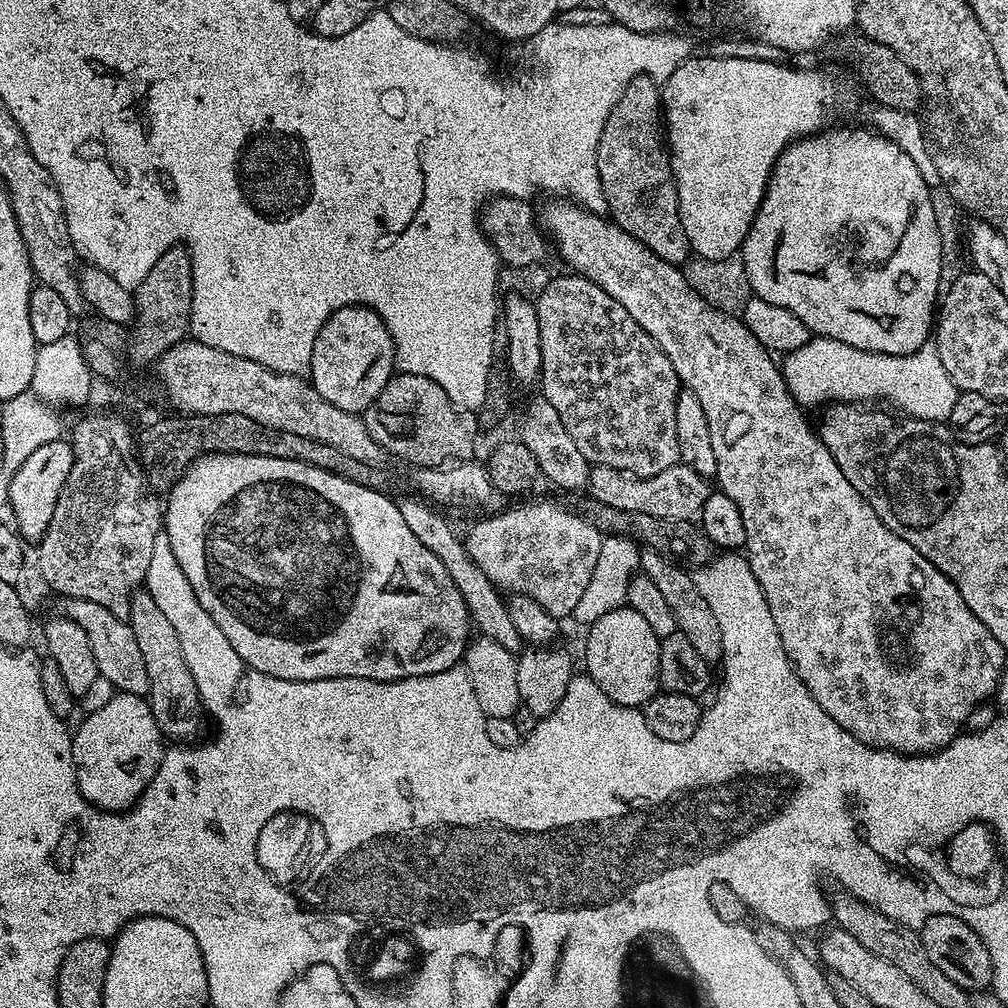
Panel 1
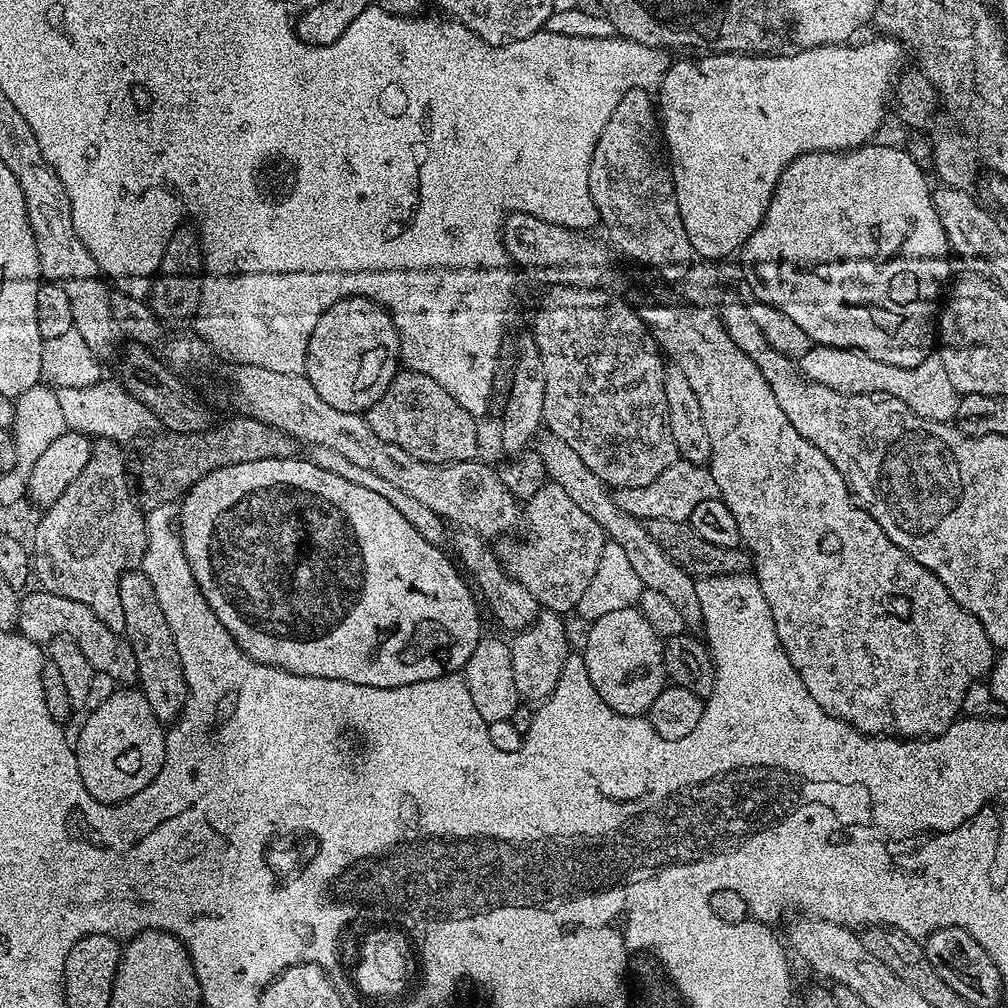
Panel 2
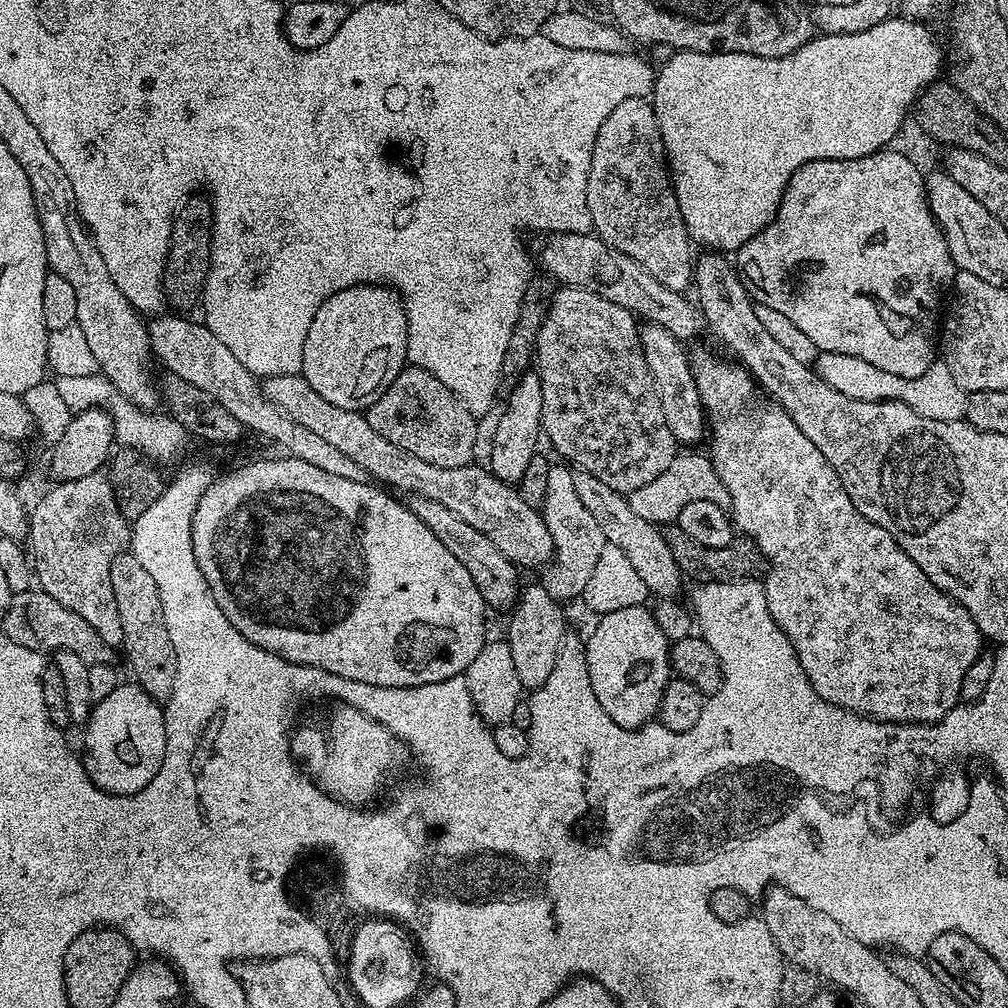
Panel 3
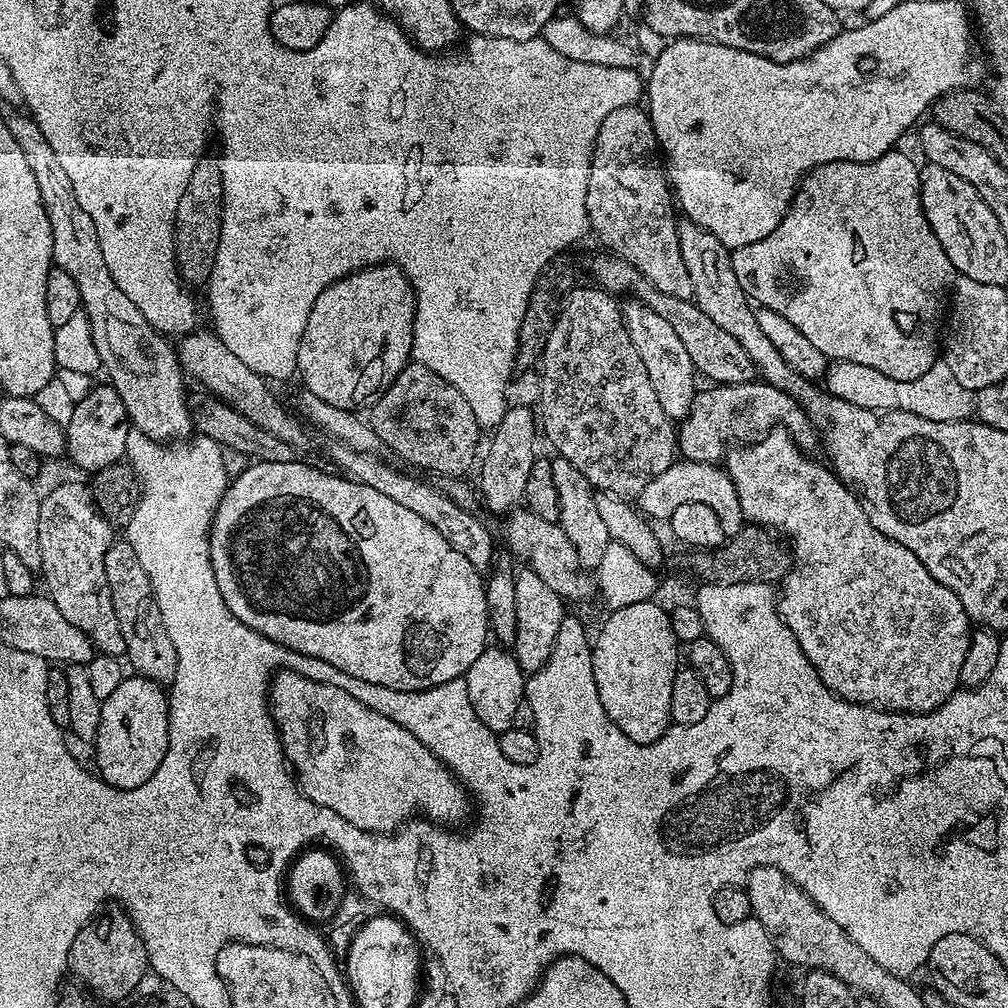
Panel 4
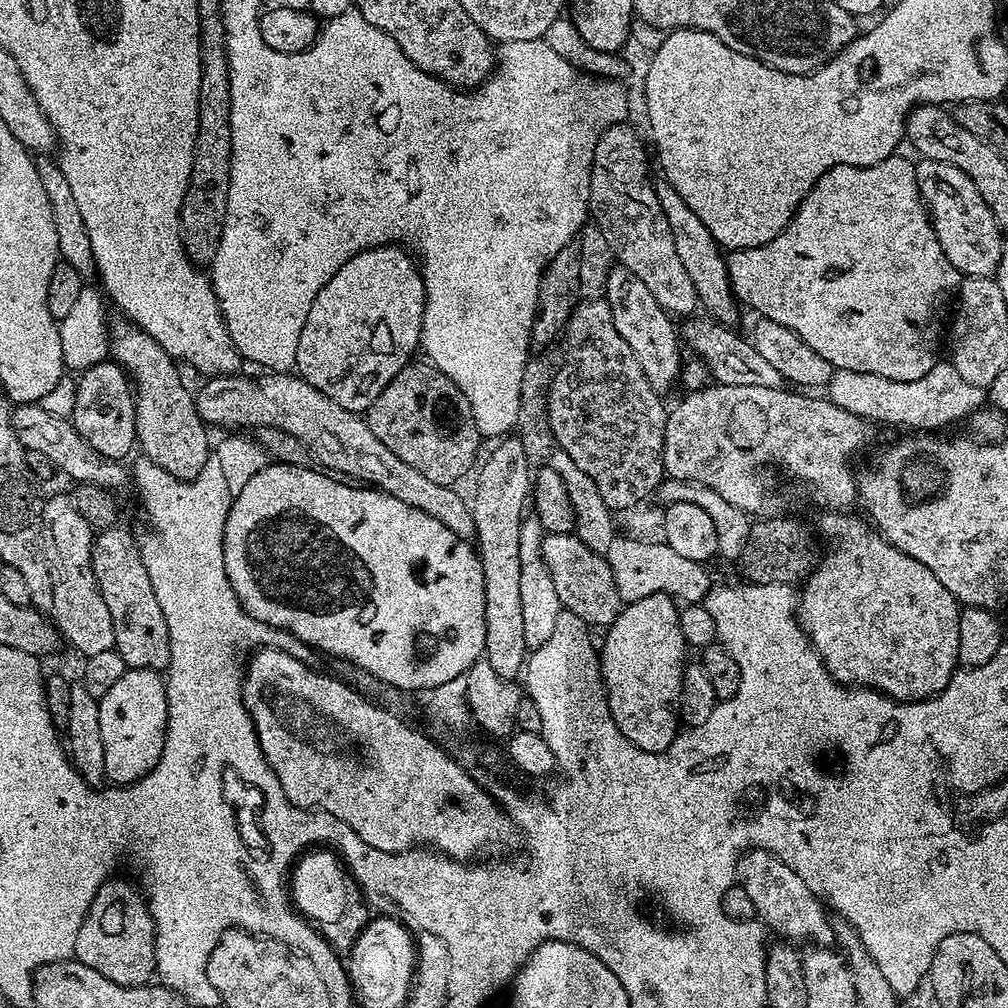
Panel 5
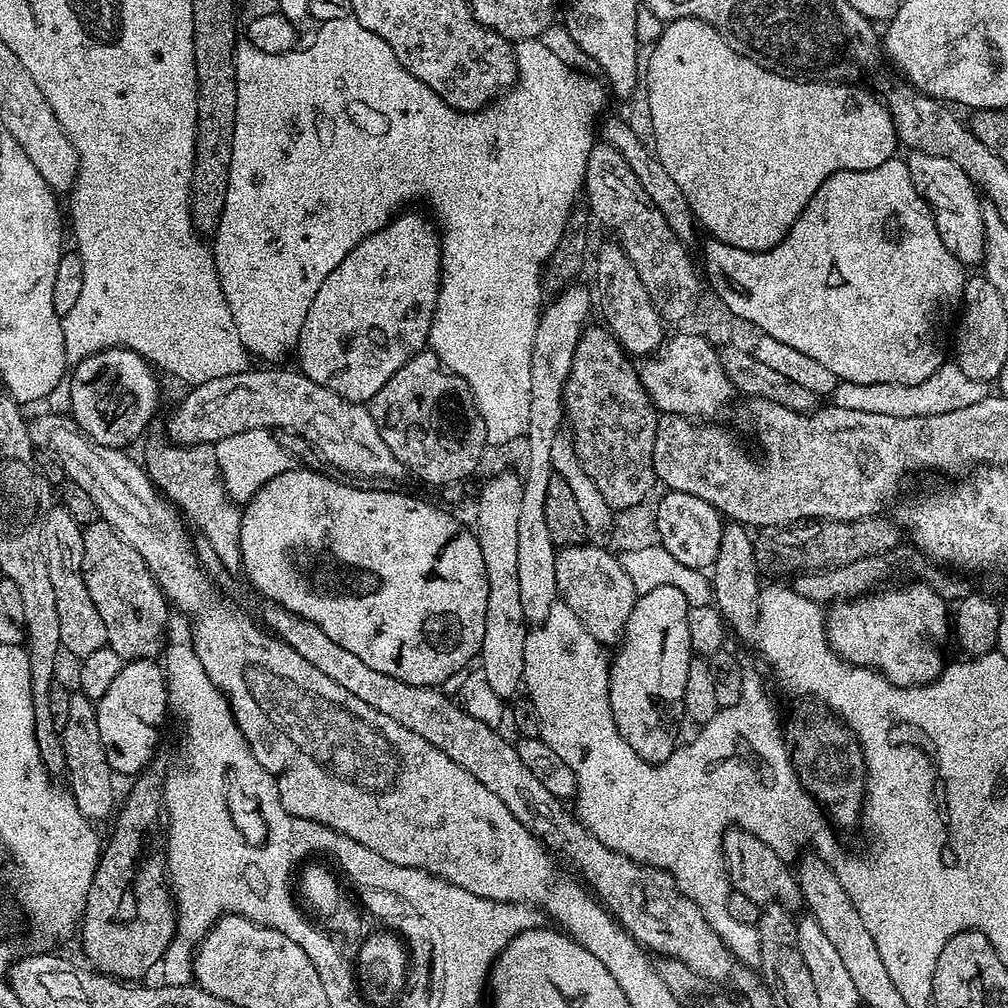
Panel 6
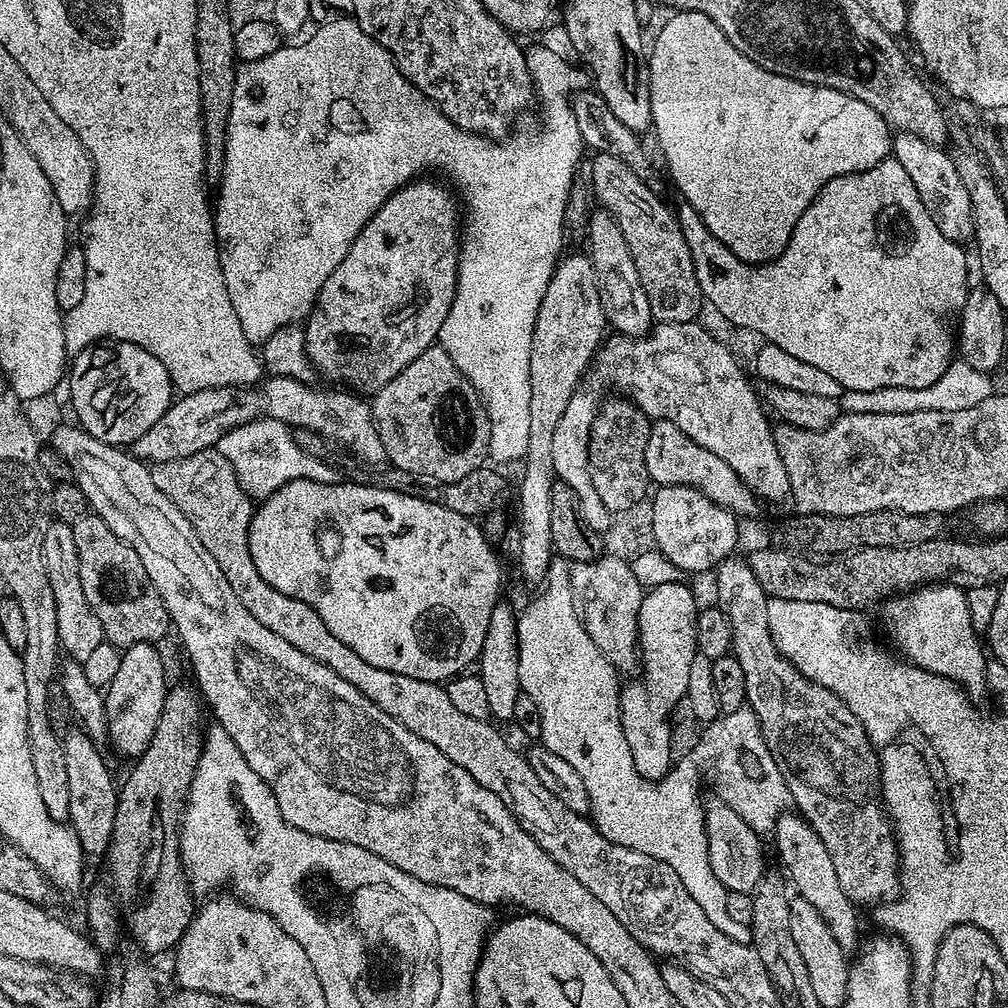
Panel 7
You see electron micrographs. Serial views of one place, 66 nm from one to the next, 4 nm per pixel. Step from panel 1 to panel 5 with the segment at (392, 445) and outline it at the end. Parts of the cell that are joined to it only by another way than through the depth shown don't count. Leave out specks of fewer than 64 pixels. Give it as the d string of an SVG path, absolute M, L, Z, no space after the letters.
M427 362L416 363L408 363L374 398L366 419L378 442L386 442L406 466L414 466L434 482L452 486L473 471L482 437L466 394L442 370Z

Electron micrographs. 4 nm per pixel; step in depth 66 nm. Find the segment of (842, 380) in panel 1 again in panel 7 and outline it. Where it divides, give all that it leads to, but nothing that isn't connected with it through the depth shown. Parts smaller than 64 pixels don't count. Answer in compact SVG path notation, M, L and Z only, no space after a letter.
M956 358L946 370L946 374L942 374L942 378L938 378L938 382L934 382L934 386L926 386L925 388L890 386L882 390L847 390L839 397L839 401L844 412L853 412L854 414L910 414L922 410L967 410L970 406L978 406L978 402L993 395L992 379L993 377L989 373L976 370L965 360Z

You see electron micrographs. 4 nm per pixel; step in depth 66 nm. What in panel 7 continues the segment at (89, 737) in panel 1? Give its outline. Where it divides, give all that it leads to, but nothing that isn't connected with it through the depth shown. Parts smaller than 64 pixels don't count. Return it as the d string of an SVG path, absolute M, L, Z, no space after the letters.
M135 644L123 649L118 662L118 674L104 692L104 705L108 719L107 739L124 756L135 758L150 746L154 730L158 730L158 718L162 718L162 706L168 696L170 680L164 677L164 660L156 644Z

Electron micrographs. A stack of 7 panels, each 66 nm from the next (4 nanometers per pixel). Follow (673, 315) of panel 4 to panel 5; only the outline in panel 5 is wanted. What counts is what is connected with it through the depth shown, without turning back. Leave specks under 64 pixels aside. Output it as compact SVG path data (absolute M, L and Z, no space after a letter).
M688 318L682 324L682 340L685 345L693 348L695 355L704 361L705 368L708 369L711 379L718 384L726 386L770 386L771 388L785 387L785 380L774 366L752 345L751 339L747 335L739 336L732 332L731 327L725 326L711 318L696 320Z

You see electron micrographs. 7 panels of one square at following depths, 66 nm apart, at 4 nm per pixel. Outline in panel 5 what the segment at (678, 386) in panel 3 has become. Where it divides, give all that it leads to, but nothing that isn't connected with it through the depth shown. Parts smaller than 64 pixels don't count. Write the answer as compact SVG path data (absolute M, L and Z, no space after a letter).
M615 267L609 270L608 277L604 280L604 292L602 292L603 299L607 300L610 306L610 318L614 318L614 330L618 330L618 334L622 334L622 339L630 346L630 350L634 350L634 358L638 358L638 366L642 366L642 374L646 374L650 386L654 386L656 392L667 393L667 388L675 380L677 383L682 372L682 359L680 360L682 340L678 335L677 325L675 328L672 325L673 317L665 312L662 306L658 306L658 302L654 302L654 294L646 290L642 278L638 278L629 268Z

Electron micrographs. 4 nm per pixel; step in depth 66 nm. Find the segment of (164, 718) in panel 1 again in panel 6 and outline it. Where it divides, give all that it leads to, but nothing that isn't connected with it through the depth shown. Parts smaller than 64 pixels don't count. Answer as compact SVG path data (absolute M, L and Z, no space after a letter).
M96 519L92 524L85 524L82 528L82 566L86 590L102 622L106 625L107 647L114 650L125 662L129 660L156 660L166 647L166 629L170 615L170 604L160 589L160 583L152 577L152 572L146 566L142 554L130 546L117 534L105 520Z

